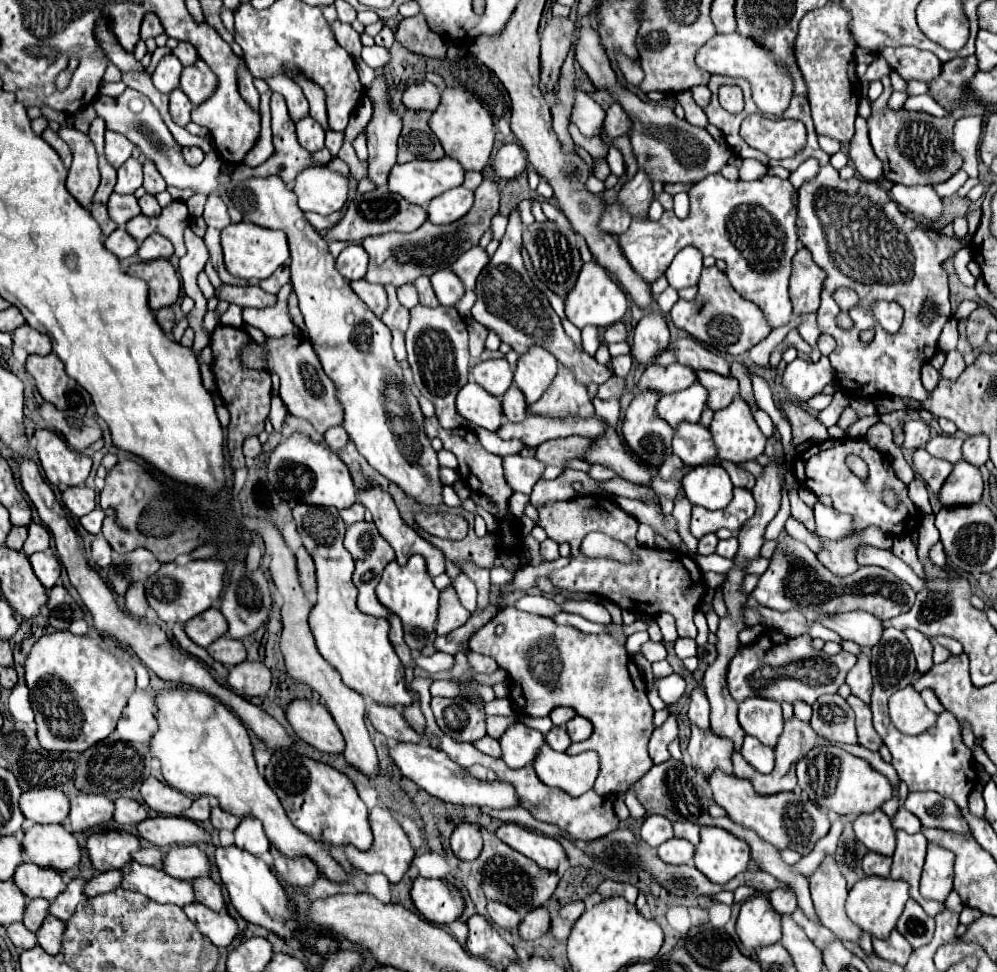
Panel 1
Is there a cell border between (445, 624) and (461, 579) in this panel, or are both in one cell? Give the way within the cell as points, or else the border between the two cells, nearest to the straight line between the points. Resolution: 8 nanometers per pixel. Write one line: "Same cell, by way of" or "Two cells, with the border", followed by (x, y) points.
Two cells, with the border (452, 585), (463, 607), (472, 614)

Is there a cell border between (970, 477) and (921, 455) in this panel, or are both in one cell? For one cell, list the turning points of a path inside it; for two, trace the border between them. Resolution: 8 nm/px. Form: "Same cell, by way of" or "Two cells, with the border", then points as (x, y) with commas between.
Two cells, with the border (936, 495), (941, 490), (947, 477), (951, 474), (954, 464)

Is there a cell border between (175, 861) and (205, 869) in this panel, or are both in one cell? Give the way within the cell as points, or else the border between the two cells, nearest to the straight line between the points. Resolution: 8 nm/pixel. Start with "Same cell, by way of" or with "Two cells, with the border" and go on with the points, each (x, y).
Same cell, by way of (190, 863)

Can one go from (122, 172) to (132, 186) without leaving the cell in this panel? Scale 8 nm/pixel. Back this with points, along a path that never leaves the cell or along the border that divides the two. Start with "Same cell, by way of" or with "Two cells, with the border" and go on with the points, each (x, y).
Same cell, by way of (128, 187)

